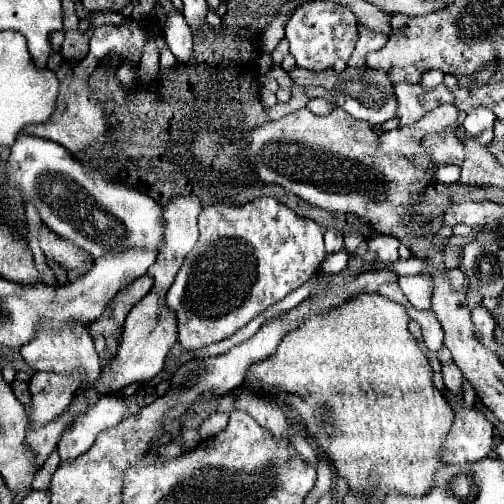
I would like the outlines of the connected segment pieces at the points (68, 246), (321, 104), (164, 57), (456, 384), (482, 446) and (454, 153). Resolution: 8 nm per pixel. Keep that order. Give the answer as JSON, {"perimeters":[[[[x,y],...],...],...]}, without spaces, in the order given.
{"perimeters":[[[[40,227],[38,231],[38,243],[40,243],[40,249],[44,251],[44,255],[62,265],[66,271],[74,271],[78,275],[84,275],[90,271],[94,259],[90,253],[86,253],[84,249],[76,247],[72,241],[68,239],[62,239],[60,235],[56,235],[54,231],[50,231],[48,227]]],[[[310,99],[306,107],[308,107],[314,115],[326,115],[328,111],[334,109],[334,105],[332,105],[330,101],[326,101],[326,99]]],[[[162,47],[160,49],[160,69],[168,71],[172,67],[176,67],[176,57],[172,55],[172,51],[168,47]]],[[[456,363],[444,365],[442,375],[444,375],[444,385],[450,393],[462,393],[462,371],[458,369]]],[[[462,405],[450,433],[444,437],[438,459],[446,465],[464,465],[488,457],[494,441],[494,425],[476,405]]],[[[448,135],[424,137],[422,147],[426,149],[434,167],[448,165],[448,163],[454,163],[461,167],[464,163],[464,146],[458,141],[458,137],[448,137]]]]}

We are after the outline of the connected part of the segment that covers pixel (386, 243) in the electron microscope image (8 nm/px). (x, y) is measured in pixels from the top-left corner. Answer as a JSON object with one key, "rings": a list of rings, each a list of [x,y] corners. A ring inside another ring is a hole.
{"rings":[[[376,235],[376,237],[370,237],[368,239],[368,245],[370,245],[370,249],[378,255],[378,259],[376,261],[390,261],[390,263],[394,263],[394,261],[398,261],[400,257],[398,257],[398,247],[400,247],[400,241],[396,239],[396,237],[392,237],[392,235]]]}

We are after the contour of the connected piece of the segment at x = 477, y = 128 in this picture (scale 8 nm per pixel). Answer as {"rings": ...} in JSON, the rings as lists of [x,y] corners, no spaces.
{"rings":[[[474,107],[472,111],[468,111],[462,127],[468,135],[480,135],[484,129],[492,127],[494,121],[496,121],[496,115],[492,115],[488,107]]]}

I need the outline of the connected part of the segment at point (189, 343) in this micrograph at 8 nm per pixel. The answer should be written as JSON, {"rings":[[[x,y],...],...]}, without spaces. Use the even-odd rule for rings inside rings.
{"rings":[[[260,197],[246,205],[216,203],[204,207],[198,217],[198,229],[200,239],[196,247],[186,255],[184,265],[176,275],[176,281],[166,293],[166,307],[174,311],[178,321],[178,343],[188,351],[196,351],[212,343],[224,341],[240,331],[264,309],[278,303],[288,293],[304,285],[312,275],[316,275],[326,257],[322,239],[326,227],[318,225],[312,219],[296,215],[274,197]]]}

